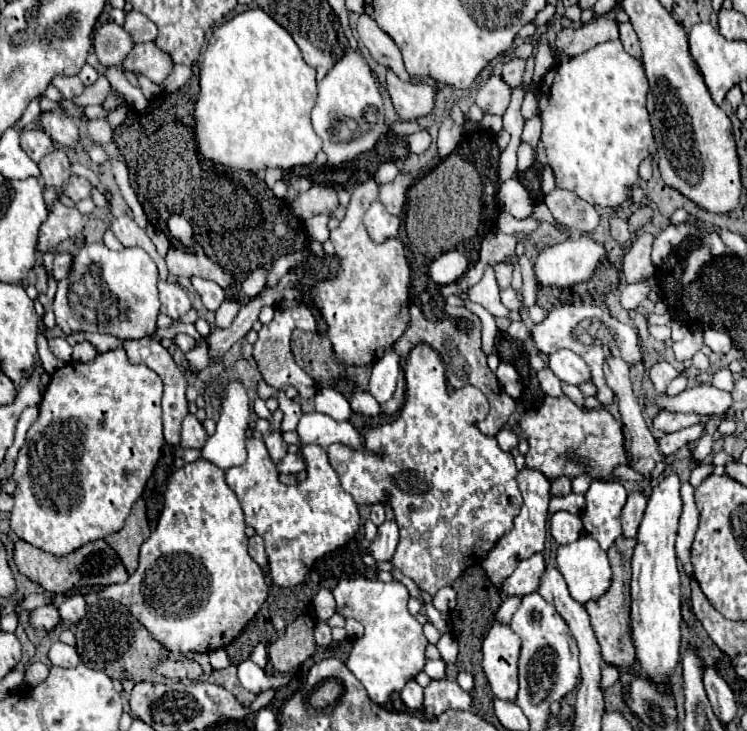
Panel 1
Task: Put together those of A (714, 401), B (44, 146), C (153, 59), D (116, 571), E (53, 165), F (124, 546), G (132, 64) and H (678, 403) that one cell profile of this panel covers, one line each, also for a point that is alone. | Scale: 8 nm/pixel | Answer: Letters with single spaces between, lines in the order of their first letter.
A H
B
C G
D
E
F

